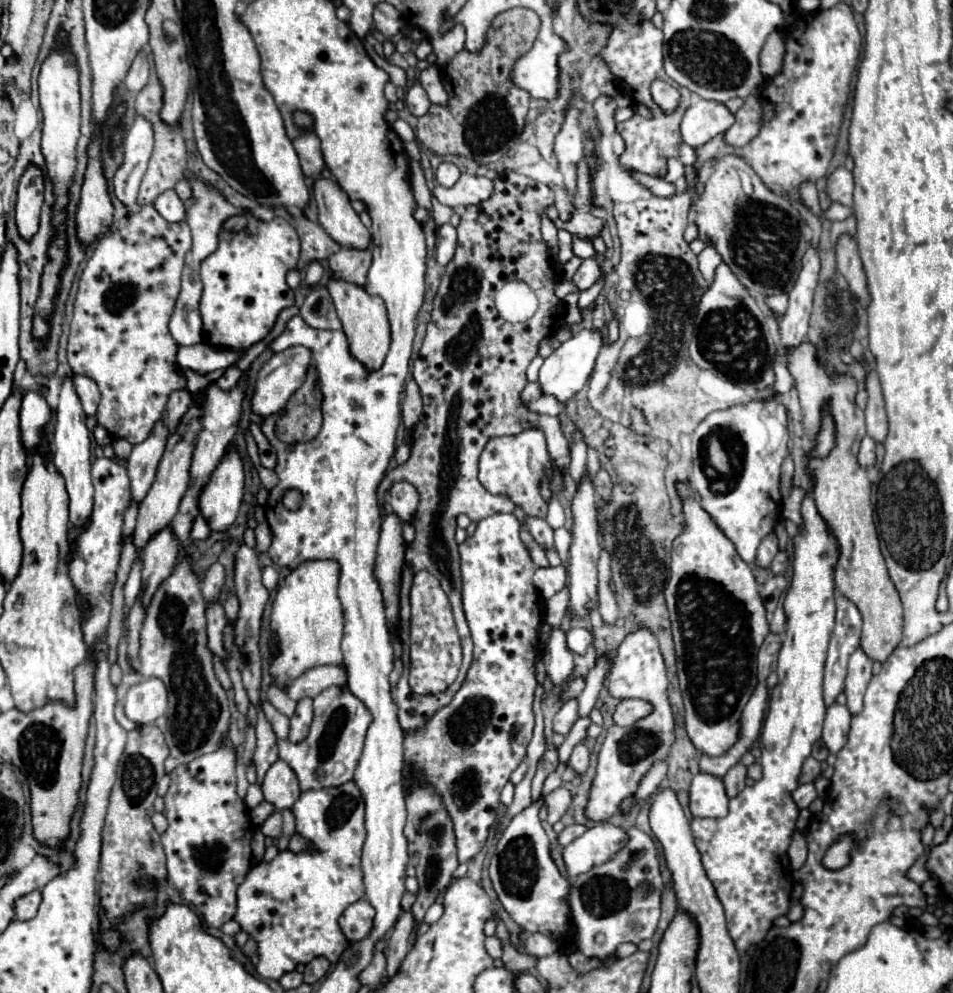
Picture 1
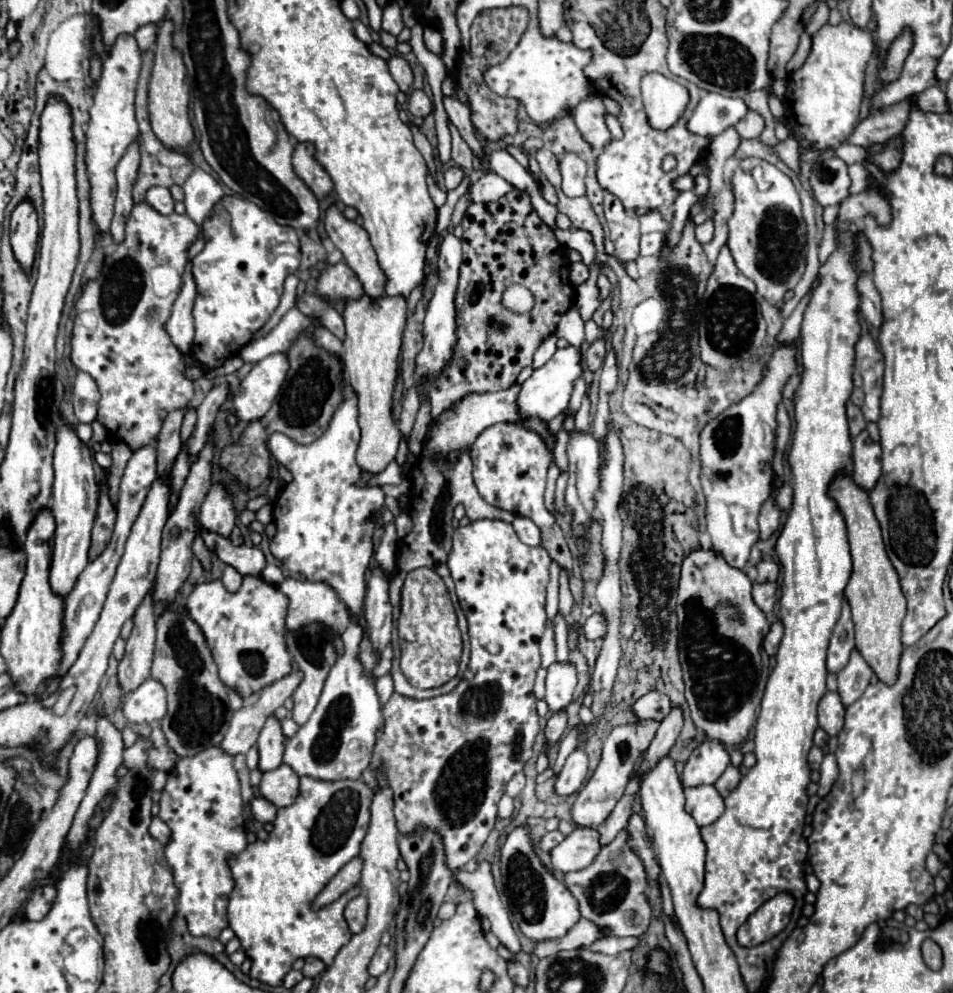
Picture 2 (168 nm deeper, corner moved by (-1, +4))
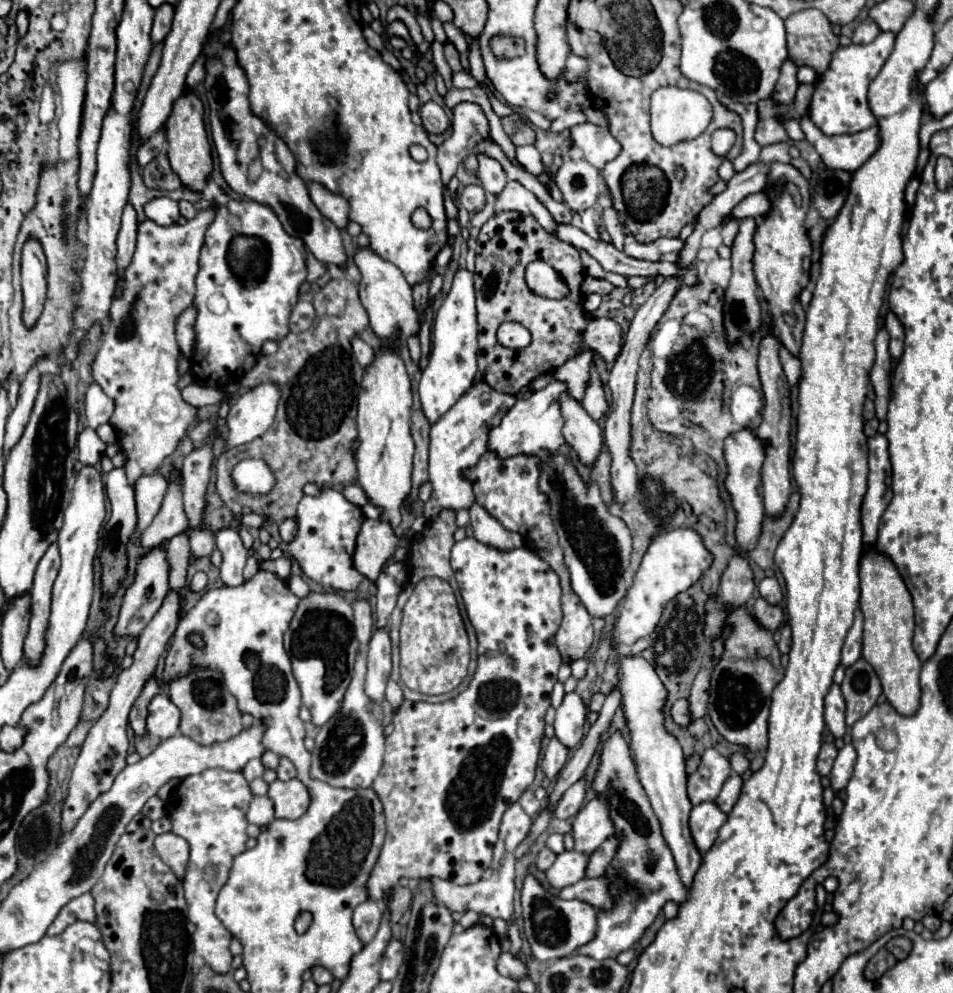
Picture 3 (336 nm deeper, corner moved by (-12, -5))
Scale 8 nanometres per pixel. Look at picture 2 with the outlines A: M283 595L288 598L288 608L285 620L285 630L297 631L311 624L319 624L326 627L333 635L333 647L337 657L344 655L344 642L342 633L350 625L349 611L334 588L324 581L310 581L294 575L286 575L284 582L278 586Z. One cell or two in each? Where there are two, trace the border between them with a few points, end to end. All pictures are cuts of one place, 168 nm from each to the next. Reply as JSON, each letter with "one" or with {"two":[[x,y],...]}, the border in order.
{"A":"one"}

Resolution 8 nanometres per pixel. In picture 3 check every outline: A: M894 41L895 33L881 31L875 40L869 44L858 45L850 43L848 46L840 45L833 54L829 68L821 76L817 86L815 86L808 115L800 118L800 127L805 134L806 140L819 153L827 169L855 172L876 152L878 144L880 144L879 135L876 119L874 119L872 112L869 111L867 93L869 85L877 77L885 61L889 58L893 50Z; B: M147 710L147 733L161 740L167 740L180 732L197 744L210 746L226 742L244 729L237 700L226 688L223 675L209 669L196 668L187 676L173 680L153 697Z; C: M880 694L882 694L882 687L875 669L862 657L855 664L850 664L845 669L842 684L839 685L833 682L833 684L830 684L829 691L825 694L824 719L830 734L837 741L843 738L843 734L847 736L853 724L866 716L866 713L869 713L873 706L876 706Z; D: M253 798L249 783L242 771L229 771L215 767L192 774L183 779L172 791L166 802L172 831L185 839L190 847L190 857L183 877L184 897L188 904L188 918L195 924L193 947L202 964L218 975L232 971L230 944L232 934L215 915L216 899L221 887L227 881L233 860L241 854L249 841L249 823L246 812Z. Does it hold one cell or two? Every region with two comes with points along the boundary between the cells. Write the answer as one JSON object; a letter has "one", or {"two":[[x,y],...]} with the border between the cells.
{"A":{"two":[[808,115],[826,135],[852,133],[876,125]]},"B":{"two":[[164,688],[168,698],[179,711],[180,731]]},"C":{"two":[[840,685],[841,697],[845,705],[844,721],[848,729]]},"D":"one"}

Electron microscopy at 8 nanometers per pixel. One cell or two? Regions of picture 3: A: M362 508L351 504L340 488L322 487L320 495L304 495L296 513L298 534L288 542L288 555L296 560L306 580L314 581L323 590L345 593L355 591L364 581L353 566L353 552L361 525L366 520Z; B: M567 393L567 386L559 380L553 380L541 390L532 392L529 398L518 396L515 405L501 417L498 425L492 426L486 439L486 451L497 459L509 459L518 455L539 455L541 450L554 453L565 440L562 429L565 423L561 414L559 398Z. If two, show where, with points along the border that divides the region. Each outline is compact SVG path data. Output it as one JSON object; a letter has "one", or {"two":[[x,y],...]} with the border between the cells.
{"A":"one","B":"one"}

